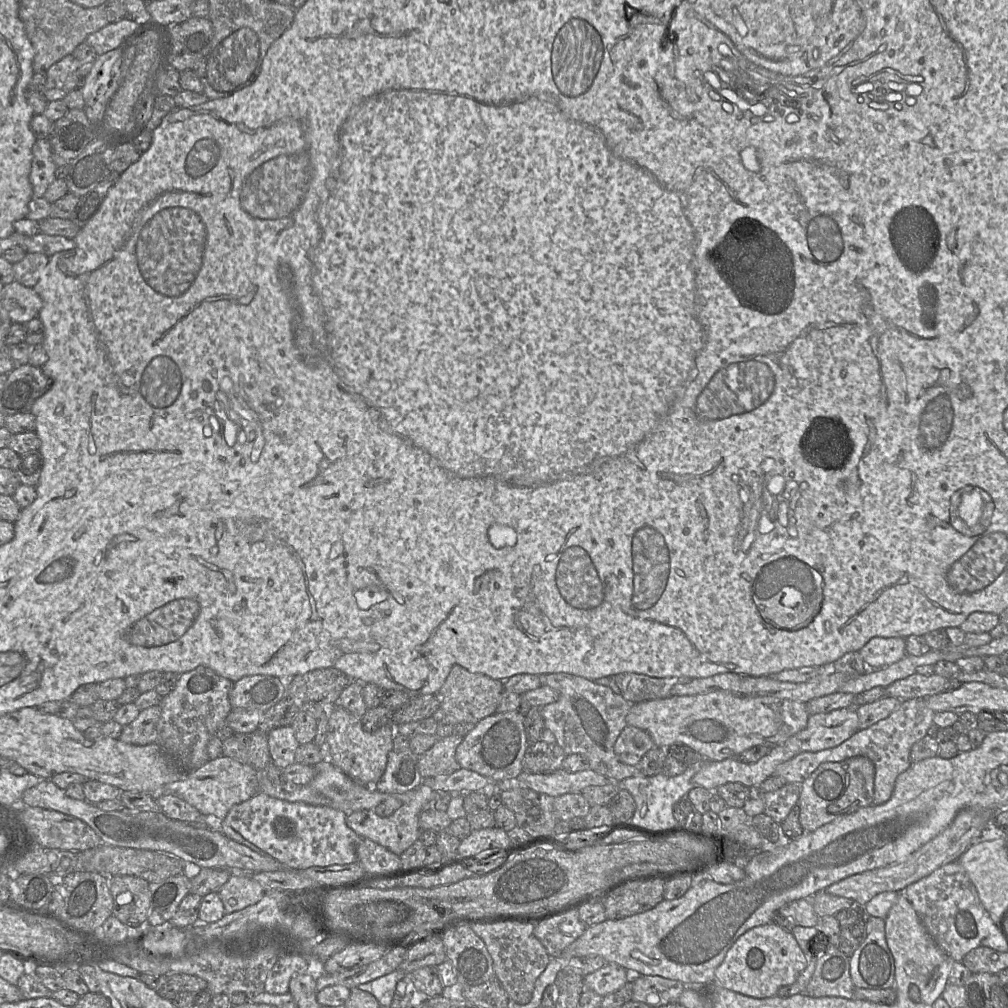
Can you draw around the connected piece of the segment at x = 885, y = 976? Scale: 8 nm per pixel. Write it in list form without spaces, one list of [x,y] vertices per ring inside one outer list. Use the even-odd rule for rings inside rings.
[[[867,918],[866,938],[850,957],[850,976],[855,988],[894,987],[895,961],[886,942],[884,919]]]

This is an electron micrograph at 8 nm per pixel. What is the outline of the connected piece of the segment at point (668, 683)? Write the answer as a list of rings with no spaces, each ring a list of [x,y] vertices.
[[[620,673],[612,680],[621,689],[621,695],[629,703],[668,698],[672,687],[679,682],[677,677],[655,678],[637,673]]]

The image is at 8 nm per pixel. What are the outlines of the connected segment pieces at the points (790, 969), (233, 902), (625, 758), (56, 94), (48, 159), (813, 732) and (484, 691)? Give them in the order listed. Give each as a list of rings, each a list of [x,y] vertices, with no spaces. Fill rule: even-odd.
[[[767,923],[746,931],[730,947],[722,963],[715,970],[714,982],[723,988],[752,998],[769,998],[777,995],[778,990],[796,981],[807,967],[807,957],[791,933],[775,923]]]
[[[231,874],[219,890],[225,914],[242,910],[261,900],[264,888],[250,874]]]
[[[626,725],[614,744],[614,752],[622,763],[637,766],[642,757],[654,746],[655,744],[647,732]]]
[[[72,54],[63,57],[46,71],[43,94],[48,102],[62,100],[73,89],[81,86],[79,63]]]
[[[37,139],[32,147],[32,163],[29,175],[32,198],[44,196],[47,188],[54,181],[57,171],[58,168],[52,158],[49,139]]]
[[[854,706],[812,714],[805,728],[789,737],[784,746],[795,754],[818,752],[840,745],[857,730],[858,715]]]
[[[455,664],[443,686],[437,693],[439,707],[446,716],[454,717],[461,724],[475,725],[496,712],[504,692],[504,681],[492,679],[484,674],[472,673]]]

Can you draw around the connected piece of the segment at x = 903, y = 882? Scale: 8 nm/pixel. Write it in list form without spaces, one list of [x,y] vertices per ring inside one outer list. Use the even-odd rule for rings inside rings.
[[[964,808],[957,813],[947,828],[912,853],[904,861],[851,875],[828,886],[825,891],[831,895],[852,899],[860,905],[865,905],[874,896],[882,892],[904,891],[907,886],[930,875],[941,866],[957,861],[990,828],[993,816],[993,810]]]

